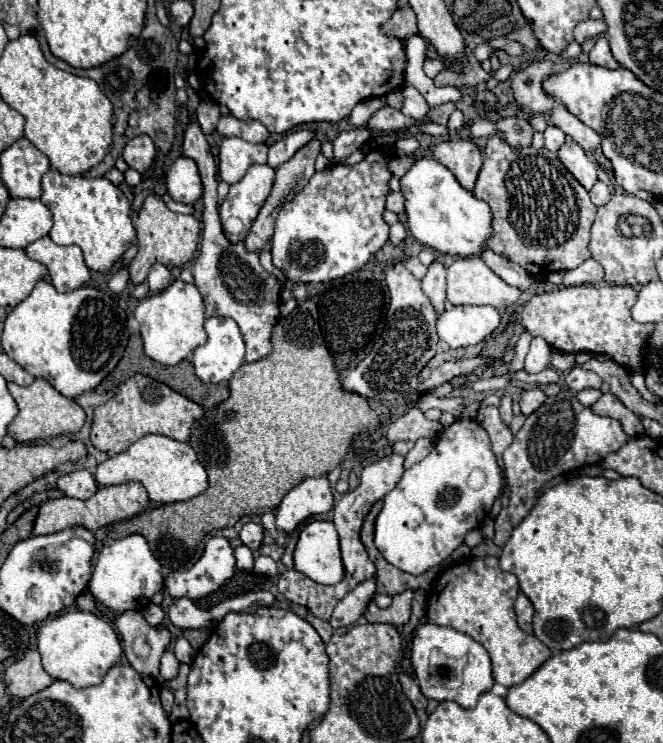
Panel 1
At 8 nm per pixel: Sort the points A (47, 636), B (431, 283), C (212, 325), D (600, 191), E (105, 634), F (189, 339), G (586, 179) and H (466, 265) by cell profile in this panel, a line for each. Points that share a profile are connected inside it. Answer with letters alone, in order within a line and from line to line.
A E
B
C
D
F
G
H

